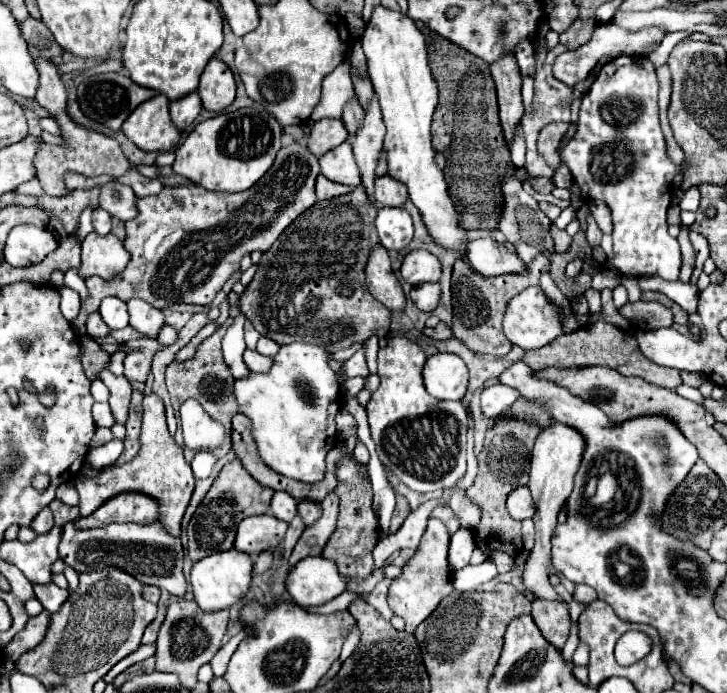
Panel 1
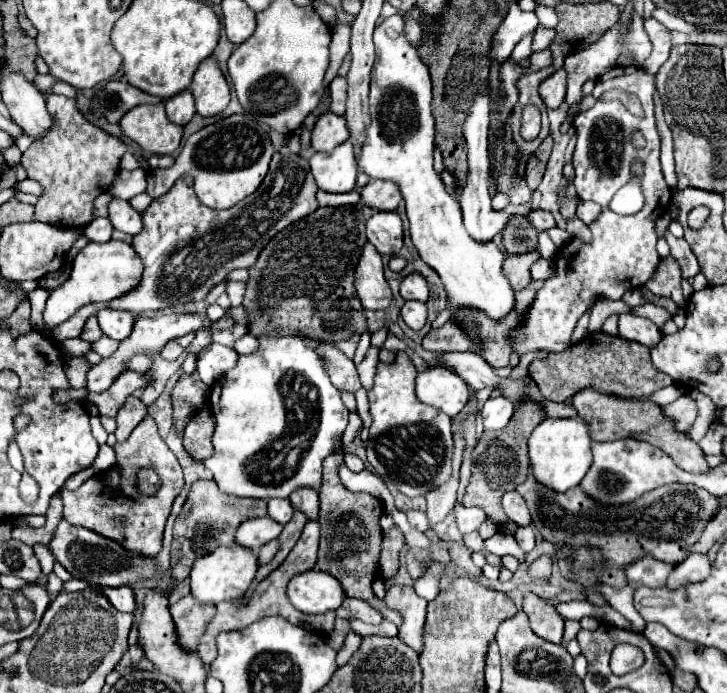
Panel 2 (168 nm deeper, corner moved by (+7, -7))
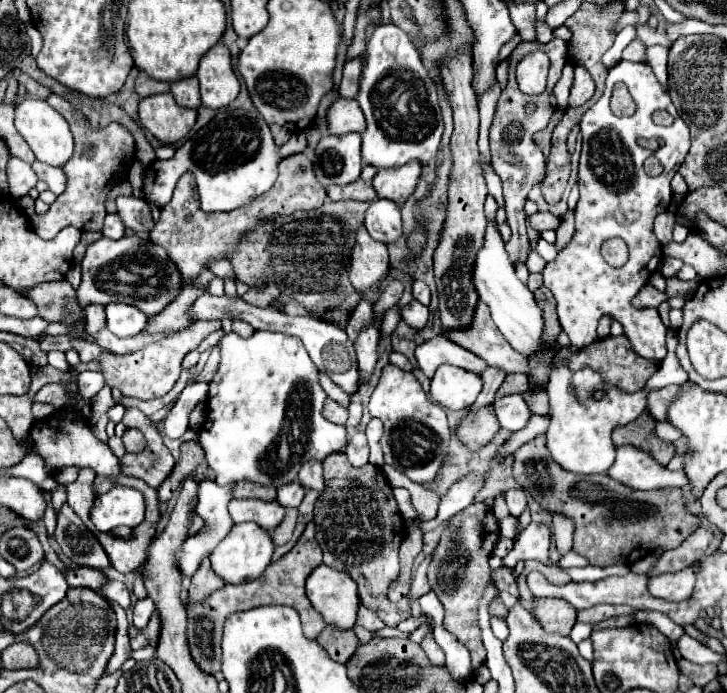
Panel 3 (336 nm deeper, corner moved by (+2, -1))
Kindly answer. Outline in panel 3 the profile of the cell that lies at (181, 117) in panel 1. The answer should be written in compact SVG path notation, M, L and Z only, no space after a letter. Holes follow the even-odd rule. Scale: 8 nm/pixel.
M197 76L183 78L179 82L171 84L171 94L181 106L187 108L199 108L201 106L201 96L199 96L199 80Z

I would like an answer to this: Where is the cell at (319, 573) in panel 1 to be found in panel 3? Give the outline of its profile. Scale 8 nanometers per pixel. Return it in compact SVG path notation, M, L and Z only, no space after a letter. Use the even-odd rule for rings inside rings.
M325 564L317 566L307 578L307 598L329 626L339 630L355 626L361 600L357 582L349 574Z

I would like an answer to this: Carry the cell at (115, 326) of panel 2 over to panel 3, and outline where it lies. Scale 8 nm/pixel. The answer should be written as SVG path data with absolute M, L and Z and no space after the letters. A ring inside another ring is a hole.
M129 304L107 306L107 328L117 336L135 336L147 324L147 316Z

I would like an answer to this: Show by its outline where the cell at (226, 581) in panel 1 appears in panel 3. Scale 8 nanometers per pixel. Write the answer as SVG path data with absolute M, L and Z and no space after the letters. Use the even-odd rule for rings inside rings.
M255 522L235 524L231 532L217 544L217 548L211 552L211 566L217 576L221 576L227 584L241 584L255 580L263 574L263 570L271 564L273 556L273 536L267 530L261 530Z

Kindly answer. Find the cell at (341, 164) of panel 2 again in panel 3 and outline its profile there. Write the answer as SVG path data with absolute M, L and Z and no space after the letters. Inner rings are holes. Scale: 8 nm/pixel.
M361 134L343 136L323 136L315 148L313 160L315 176L323 186L329 184L351 184L359 178L363 168L361 158Z

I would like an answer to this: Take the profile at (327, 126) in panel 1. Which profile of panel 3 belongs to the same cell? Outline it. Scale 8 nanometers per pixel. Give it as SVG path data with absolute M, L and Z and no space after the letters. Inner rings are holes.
M339 98L327 110L329 128L327 134L349 134L349 132L365 132L365 116L355 100Z

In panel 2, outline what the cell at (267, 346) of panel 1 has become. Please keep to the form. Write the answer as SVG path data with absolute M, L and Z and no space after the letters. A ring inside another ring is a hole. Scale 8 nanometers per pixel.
M250 334L242 336L242 338L234 344L234 350L236 350L238 354L252 354L252 352L256 352L256 348L258 348L258 340L256 340L254 336L250 336Z

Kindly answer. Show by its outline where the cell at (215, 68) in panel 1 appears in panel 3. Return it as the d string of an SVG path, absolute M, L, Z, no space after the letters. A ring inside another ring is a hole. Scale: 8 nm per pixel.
M215 44L199 62L201 100L207 108L223 108L239 94L239 78L231 66L231 52L225 44Z

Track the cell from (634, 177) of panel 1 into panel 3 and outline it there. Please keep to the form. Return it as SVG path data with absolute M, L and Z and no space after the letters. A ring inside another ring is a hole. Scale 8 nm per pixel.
M621 60L617 66L613 66L609 70L607 76L607 86L603 96L597 100L597 104L593 108L589 108L581 120L581 134L583 134L583 150L581 150L581 160L579 160L579 202L575 206L575 234L571 238L571 242L559 252L559 256L549 262L543 270L545 276L545 286L553 292L555 300L557 300L557 314L559 314L559 322L563 326L563 330L567 332L567 336L571 338L571 344L575 348L583 348L589 346L591 342L597 340L597 324L603 316L609 316L613 320L617 320L623 326L623 336L629 340L631 348L635 350L635 354L639 354L641 358L647 360L663 360L667 356L667 346L665 346L665 334L667 328L659 318L659 312L656 308L633 308L631 300L633 296L637 296L637 292L647 284L649 276L659 268L663 252L661 252L661 244L657 242L655 234L653 234L653 220L659 212L665 212L673 192L671 192L671 178L673 174L679 170L681 162L685 160L685 154L689 152L691 146L691 138L689 138L689 128L687 124L681 120L681 116L677 114L669 94L661 88L659 80L655 78L653 70L649 64L645 62L627 62ZM617 82L625 82L633 100L637 102L637 112L629 118L619 118L611 112L609 108L609 98L611 98L611 90ZM655 110L667 110L675 122L673 126L665 128L665 126L657 126L653 124L651 116ZM637 138L659 138L663 144L657 148L657 152L651 152L643 146L637 144ZM647 156L659 156L661 164L663 164L663 174L657 178L651 178L645 174L643 170L643 162ZM613 236L619 236L627 242L629 246L629 260L625 266L621 268L613 268L609 266L603 256L601 256L601 244Z

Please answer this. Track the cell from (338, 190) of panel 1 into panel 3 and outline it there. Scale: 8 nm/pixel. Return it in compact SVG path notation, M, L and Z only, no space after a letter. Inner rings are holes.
M361 178L355 180L353 184L347 184L347 186L335 186L335 184L331 184L327 188L327 196L331 200L363 200L363 202L371 202L371 200L377 198L373 186L363 182Z

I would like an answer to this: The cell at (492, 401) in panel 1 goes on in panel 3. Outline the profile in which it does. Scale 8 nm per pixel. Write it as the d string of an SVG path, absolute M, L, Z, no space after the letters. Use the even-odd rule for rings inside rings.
M511 394L511 396L503 396L503 398L495 398L493 402L497 420L503 428L517 432L521 428L527 426L529 418L533 416L533 412L529 410L527 402L523 400L521 394Z

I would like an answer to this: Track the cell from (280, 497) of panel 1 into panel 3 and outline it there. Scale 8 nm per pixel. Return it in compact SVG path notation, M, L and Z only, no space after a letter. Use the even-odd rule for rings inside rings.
M289 482L277 488L277 502L285 508L297 508L305 496L305 488L299 482Z

